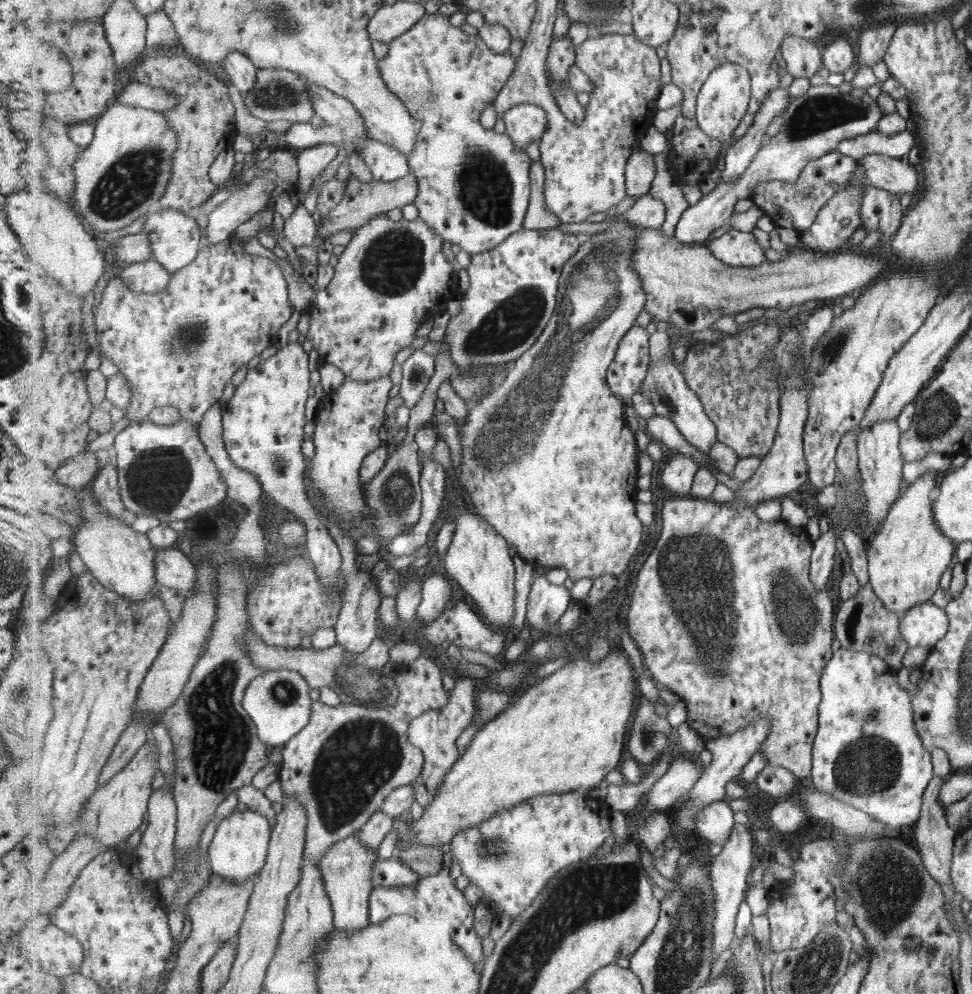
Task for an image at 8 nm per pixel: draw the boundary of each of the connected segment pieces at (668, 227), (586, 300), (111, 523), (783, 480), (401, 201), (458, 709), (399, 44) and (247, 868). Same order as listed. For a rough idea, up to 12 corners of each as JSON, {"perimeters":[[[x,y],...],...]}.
{"perimeters":[[[653,155],[656,179],[650,192],[666,204],[661,231],[675,237],[678,222],[690,207],[675,175],[670,155]],[[645,228],[582,240],[559,308],[460,430],[517,554],[623,574],[646,528],[608,371]],[[81,488],[75,550],[136,603],[159,587],[158,550]],[[797,372],[780,398],[778,433],[733,506],[757,507],[809,481],[809,405]],[[412,174],[393,182],[350,175],[343,200],[318,235],[352,232],[413,203]],[[459,679],[447,706],[409,725],[424,752],[421,780],[432,800],[459,761],[457,738],[473,725],[481,688]],[[427,12],[379,60],[420,125],[478,118],[518,61]],[[236,809],[208,848],[213,875],[236,885],[257,880],[272,826]]]}

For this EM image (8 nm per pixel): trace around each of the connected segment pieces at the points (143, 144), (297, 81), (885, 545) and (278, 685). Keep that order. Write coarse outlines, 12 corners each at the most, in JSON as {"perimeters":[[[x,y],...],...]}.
{"perimeters":[[[114,101],[73,165],[90,231],[158,206],[179,134]],[[259,68],[244,96],[267,122],[309,122],[316,114],[306,79]],[[937,472],[891,503],[868,574],[899,615],[931,598],[953,541],[933,522]],[[266,670],[243,702],[261,742],[283,748],[309,725],[304,675]]]}

